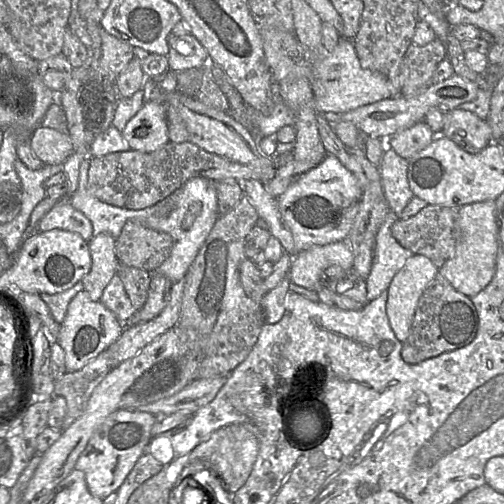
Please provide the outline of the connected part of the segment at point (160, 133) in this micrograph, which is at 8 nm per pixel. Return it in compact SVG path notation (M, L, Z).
M161 102L144 103L141 109L126 124L121 132L130 150L152 152L169 140L166 104Z

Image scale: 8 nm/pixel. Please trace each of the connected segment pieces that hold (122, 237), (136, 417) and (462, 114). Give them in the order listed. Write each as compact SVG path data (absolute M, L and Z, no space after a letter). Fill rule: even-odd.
M129 220L116 239L116 257L126 266L154 273L169 256L172 246L168 233Z
M120 409L110 414L95 430L75 468L85 474L90 493L100 499L117 492L150 443L155 416L137 409Z
M453 109L447 113L440 135L471 154L479 153L492 143L491 130L486 120L463 109Z

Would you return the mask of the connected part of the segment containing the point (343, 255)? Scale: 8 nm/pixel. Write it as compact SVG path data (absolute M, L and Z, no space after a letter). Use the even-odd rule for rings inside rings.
M346 241L313 245L296 254L289 269L291 282L317 292L324 285L324 271L339 266L353 269L353 253Z

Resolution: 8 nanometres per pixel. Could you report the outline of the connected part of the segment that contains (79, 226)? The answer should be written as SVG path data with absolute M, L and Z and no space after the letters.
M69 199L59 200L38 223L40 232L53 229L76 232L86 241L93 238L91 221L82 212L76 210Z

